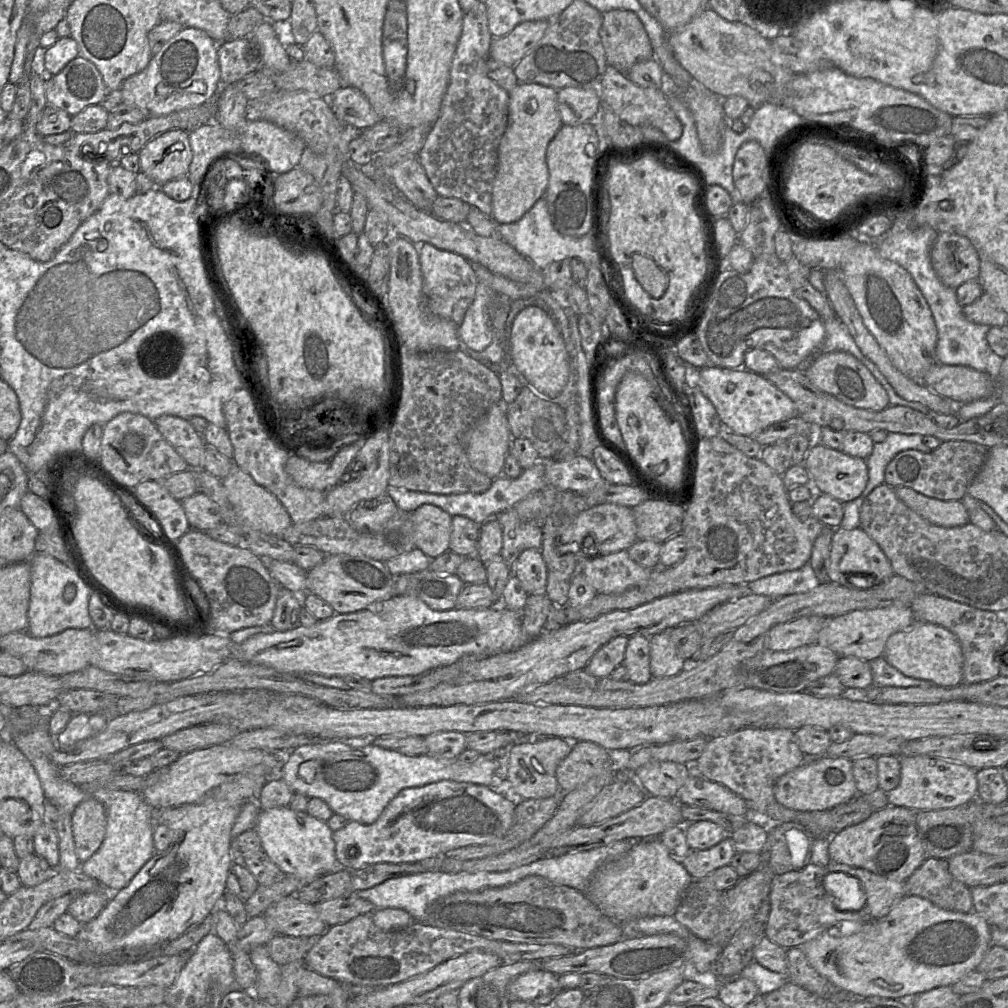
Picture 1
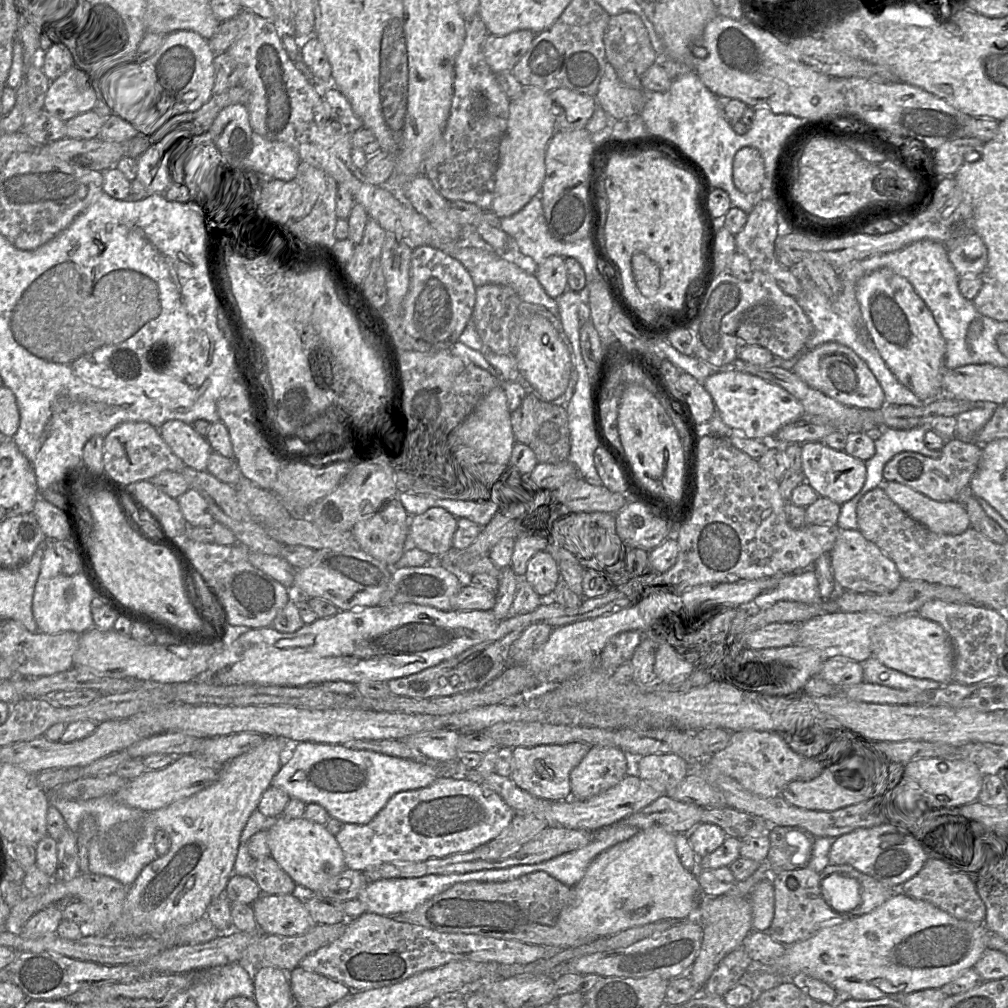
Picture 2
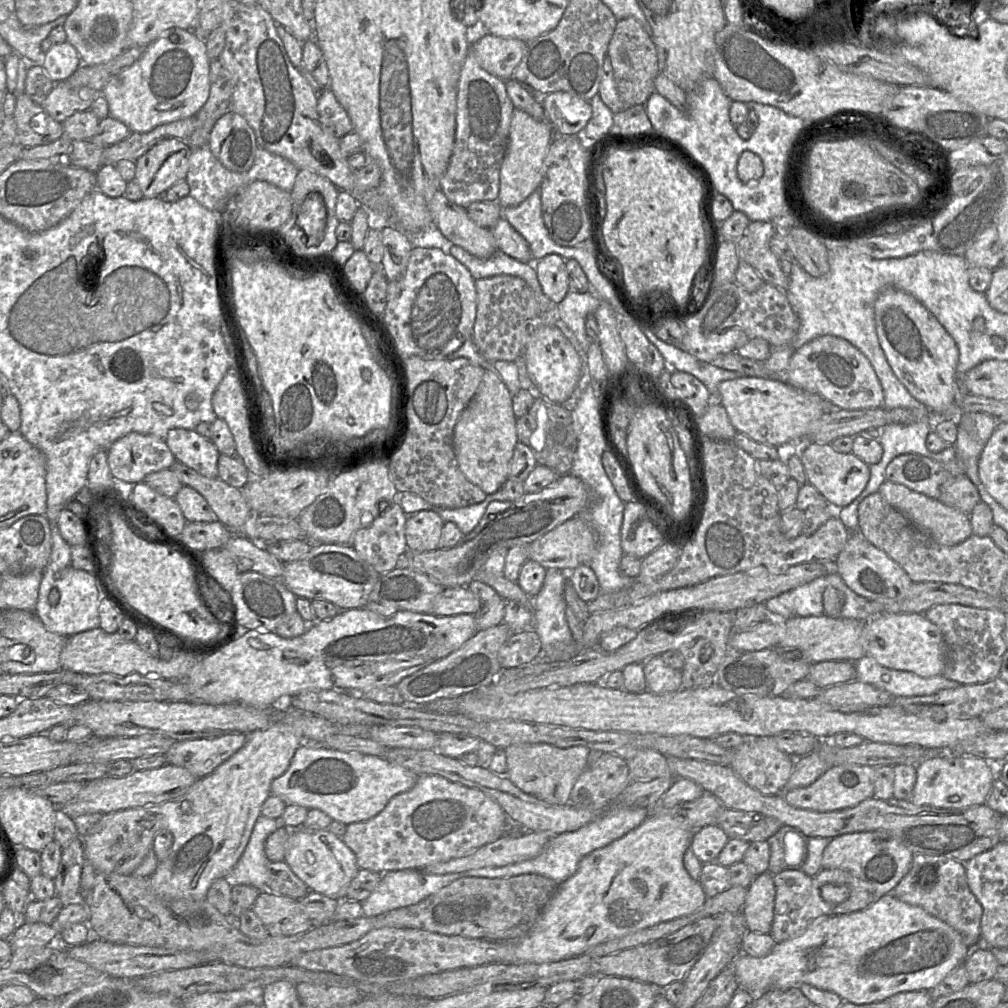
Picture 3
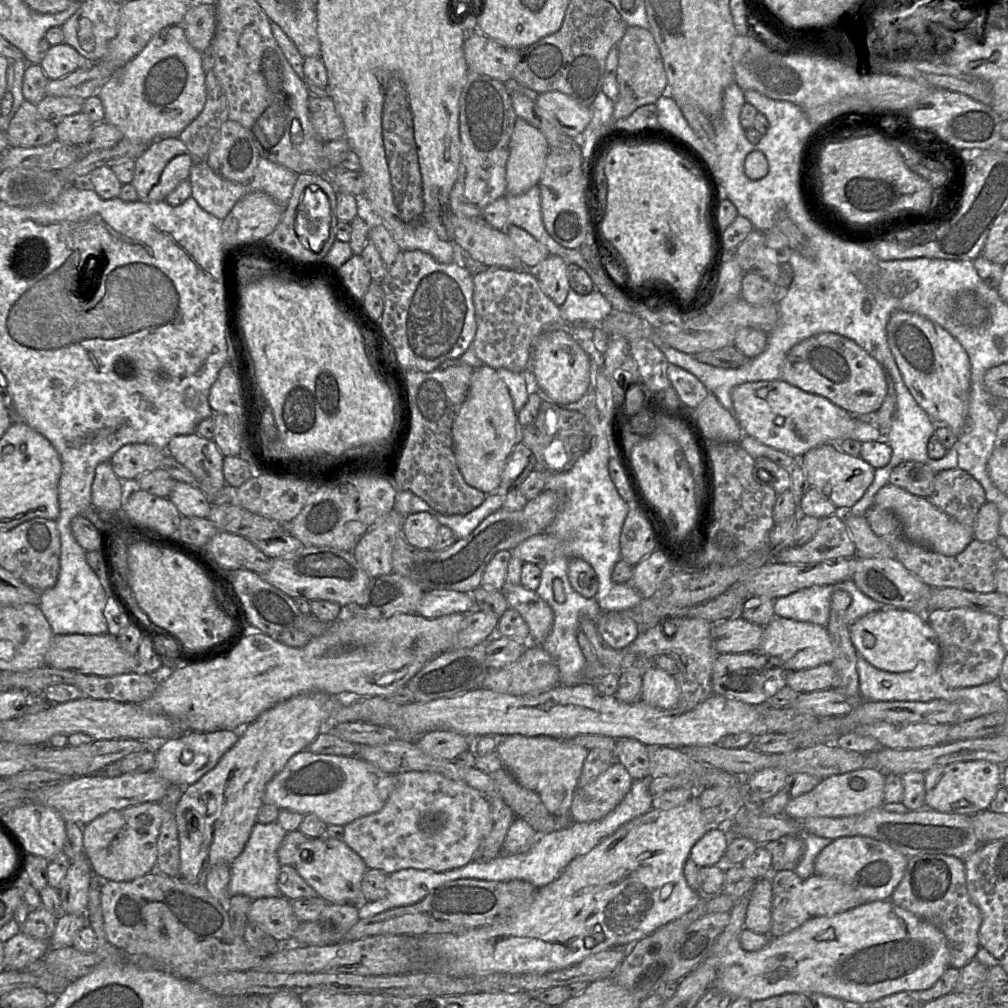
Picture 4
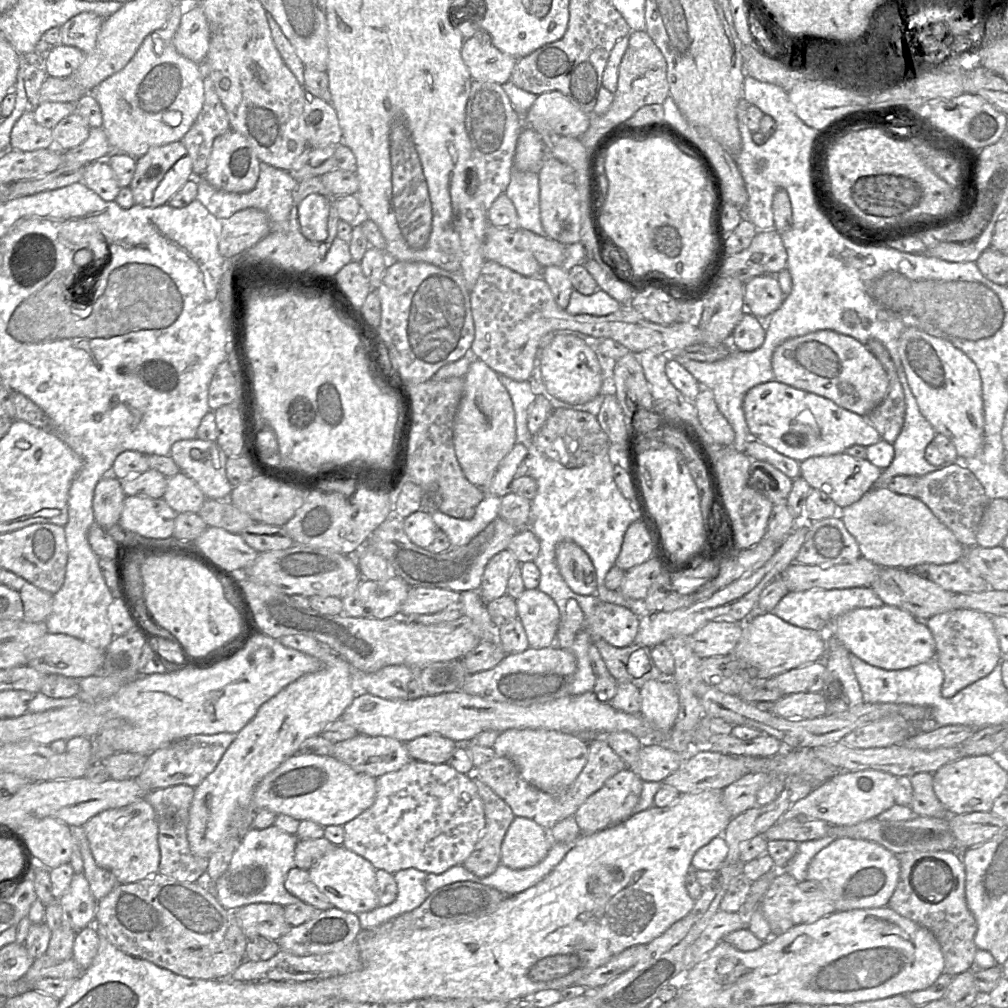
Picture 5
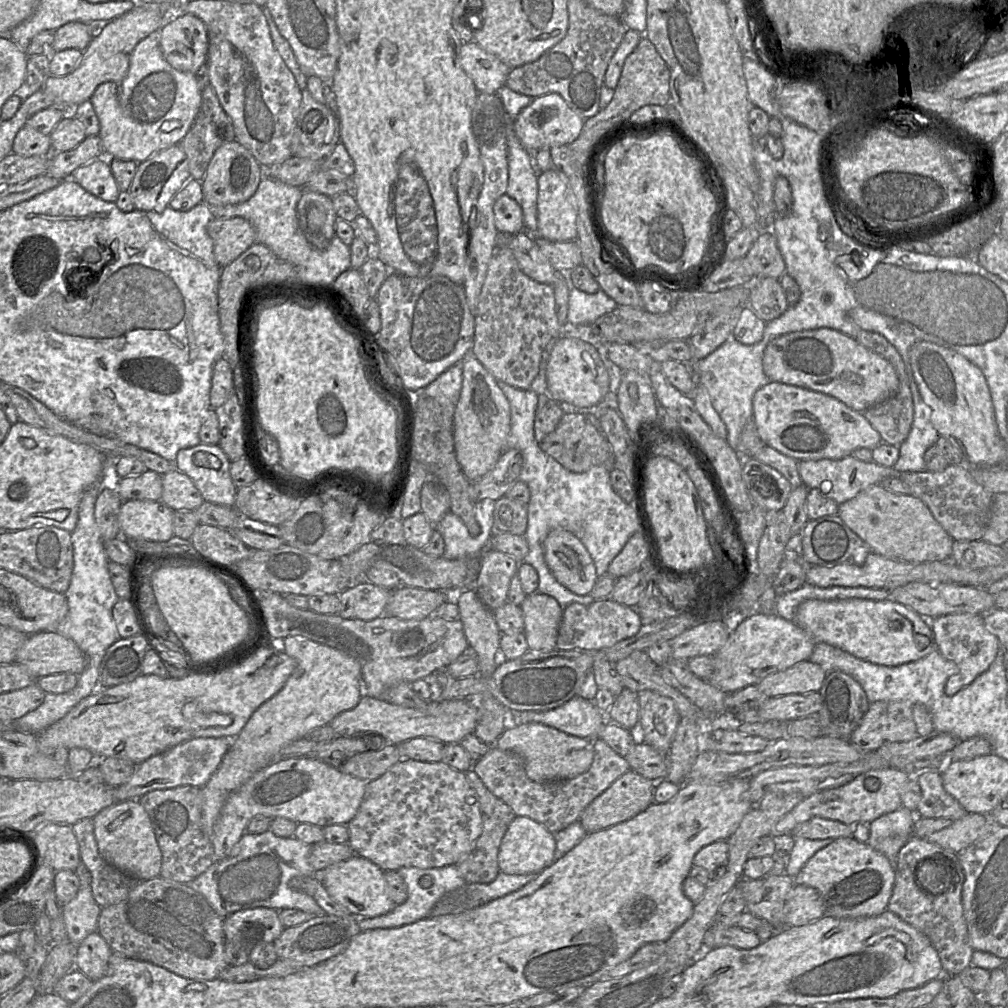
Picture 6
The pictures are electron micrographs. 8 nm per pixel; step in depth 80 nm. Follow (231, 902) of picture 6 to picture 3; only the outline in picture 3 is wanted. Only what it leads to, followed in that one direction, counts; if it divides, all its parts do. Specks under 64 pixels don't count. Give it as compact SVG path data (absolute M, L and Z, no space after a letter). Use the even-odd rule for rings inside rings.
M263 815L257 818L247 846L229 876L232 884L250 885L261 891L267 890L270 860L265 854L264 845L267 837L280 826L279 819Z

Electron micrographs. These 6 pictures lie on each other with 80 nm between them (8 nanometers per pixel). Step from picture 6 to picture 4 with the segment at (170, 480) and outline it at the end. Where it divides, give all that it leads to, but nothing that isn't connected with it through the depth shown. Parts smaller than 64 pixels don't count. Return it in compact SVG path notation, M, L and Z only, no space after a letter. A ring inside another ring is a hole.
M176 482L169 500L176 506L182 517L208 518L211 504L198 488L185 482Z

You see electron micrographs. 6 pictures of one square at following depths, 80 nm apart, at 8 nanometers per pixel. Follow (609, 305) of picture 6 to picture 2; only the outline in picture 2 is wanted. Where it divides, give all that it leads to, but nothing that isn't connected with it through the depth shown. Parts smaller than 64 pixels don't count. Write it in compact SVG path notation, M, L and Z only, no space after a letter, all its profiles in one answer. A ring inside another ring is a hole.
M567 289L557 299L560 320L565 334L571 342L574 351L580 356L580 320L578 317L578 307L582 301L586 301L585 293L578 293Z

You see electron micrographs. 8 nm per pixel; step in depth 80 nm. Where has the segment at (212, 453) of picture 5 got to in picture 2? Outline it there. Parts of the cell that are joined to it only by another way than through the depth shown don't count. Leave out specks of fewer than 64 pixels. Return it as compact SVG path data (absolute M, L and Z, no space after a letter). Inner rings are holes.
M168 420L159 432L186 466L197 471L207 471L207 462L213 452L207 439L200 435L192 426L181 420Z

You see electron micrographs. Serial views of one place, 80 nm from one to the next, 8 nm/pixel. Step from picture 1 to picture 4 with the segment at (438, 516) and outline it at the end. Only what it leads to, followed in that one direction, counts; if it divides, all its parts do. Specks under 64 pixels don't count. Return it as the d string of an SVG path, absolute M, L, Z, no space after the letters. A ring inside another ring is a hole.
M428 512L410 513L405 516L403 533L407 542L422 550L429 550L436 541L441 524Z

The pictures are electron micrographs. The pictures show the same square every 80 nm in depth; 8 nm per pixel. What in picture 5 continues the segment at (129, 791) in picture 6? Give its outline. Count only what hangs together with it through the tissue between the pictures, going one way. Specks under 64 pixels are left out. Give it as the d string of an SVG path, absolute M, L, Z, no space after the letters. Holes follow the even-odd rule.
M196 734L173 741L147 755L141 774L136 778L145 790L167 788L174 785L188 785L195 788L210 774L236 734Z

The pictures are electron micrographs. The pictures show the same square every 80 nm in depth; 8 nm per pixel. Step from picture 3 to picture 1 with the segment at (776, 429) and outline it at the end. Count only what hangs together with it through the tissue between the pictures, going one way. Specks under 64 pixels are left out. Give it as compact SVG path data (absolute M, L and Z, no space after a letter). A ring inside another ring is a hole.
M703 367L691 374L687 386L700 388L714 405L725 430L743 436L752 436L776 422L798 416L793 401L787 395L765 376L746 368Z

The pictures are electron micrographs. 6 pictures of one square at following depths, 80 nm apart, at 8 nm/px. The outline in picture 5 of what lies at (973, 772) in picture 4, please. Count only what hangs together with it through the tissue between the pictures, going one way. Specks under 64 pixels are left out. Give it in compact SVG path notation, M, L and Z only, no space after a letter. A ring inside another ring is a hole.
M999 750L990 756L967 756L950 762L933 773L934 793L949 815L989 812L994 801L1006 791L1006 762L1006 756L1002 758Z

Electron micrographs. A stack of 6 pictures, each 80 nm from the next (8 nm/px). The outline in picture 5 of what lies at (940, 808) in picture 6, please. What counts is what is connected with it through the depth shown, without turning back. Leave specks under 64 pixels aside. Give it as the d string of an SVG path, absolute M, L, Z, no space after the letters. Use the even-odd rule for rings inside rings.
M918 773L909 778L913 788L913 798L909 807L917 816L936 818L949 816L934 793L932 773Z

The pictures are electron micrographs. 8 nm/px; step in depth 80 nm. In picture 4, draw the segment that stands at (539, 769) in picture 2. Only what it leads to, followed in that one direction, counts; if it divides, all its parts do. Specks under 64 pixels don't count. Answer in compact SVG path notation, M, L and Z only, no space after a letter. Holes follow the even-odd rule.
M508 735L499 737L496 751L504 767L522 787L539 795L550 814L555 816L569 814L573 795L589 753L588 749L566 739Z

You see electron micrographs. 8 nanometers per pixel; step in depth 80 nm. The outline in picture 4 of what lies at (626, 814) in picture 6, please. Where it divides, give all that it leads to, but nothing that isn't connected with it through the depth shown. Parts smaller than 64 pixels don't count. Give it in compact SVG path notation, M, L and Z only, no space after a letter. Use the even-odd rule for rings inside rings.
M616 761L589 784L577 787L570 806L574 822L592 822L611 813L631 790L634 780Z

